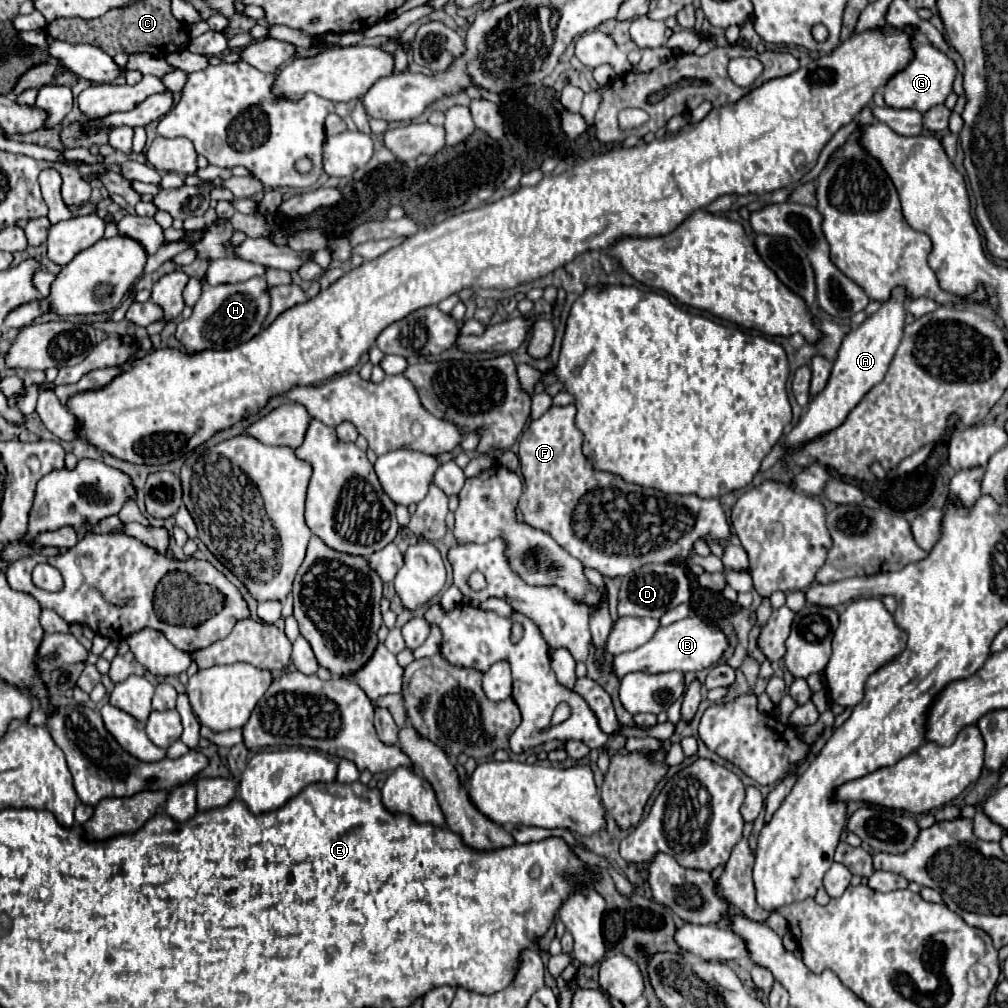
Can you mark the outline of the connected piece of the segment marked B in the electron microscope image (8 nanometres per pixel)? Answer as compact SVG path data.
M693 614L693 616L687 616L679 622L669 624L665 628L659 628L657 634L653 636L653 640L645 642L643 646L615 656L613 670L619 678L623 678L629 672L637 672L637 670L643 670L649 674L671 672L671 670L699 672L699 670L705 670L705 668L717 664L727 648L729 648L727 636L717 626L713 626L709 620Z

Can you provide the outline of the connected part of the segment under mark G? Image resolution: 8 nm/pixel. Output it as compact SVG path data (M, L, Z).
M913 40L913 50L915 50L915 58L905 70L897 72L885 84L883 98L885 98L885 104L891 108L915 108L919 112L927 112L929 108L945 102L945 98L953 90L953 80L957 70L955 70L955 62L949 56L929 46L925 40Z

